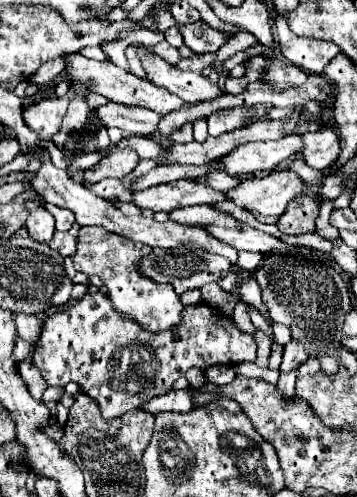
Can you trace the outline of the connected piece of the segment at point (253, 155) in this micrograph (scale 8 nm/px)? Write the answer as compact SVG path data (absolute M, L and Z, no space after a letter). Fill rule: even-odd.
M286 135L278 141L262 141L262 143L246 143L226 155L224 171L232 175L252 175L260 169L272 169L290 155L302 151L304 141L300 135Z

